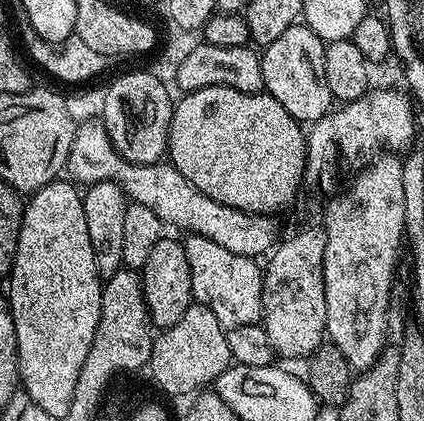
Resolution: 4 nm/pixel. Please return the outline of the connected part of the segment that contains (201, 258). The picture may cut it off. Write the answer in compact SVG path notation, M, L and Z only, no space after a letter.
M188 233L183 236L182 242L186 249L186 261L190 261L190 281L195 302L226 321L229 328L260 323L264 301L261 264L256 259L230 253L230 249L218 245L210 237Z

